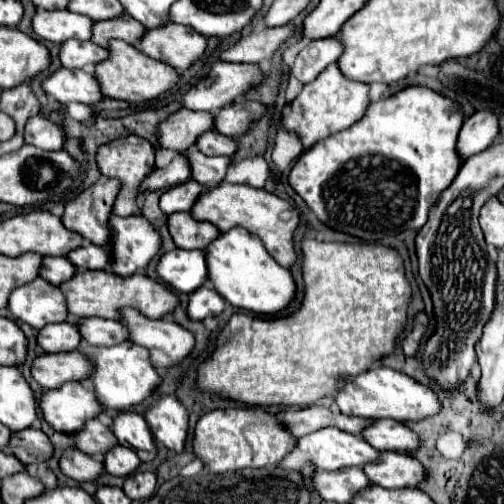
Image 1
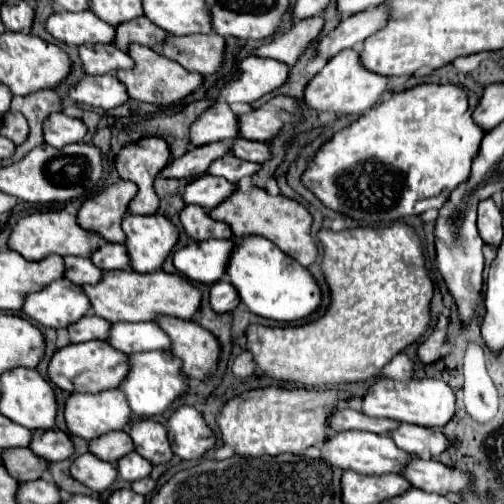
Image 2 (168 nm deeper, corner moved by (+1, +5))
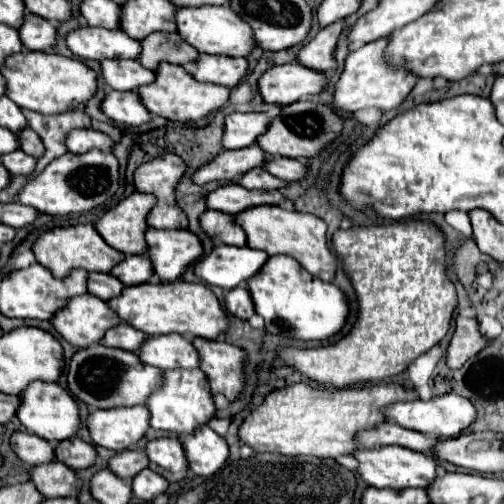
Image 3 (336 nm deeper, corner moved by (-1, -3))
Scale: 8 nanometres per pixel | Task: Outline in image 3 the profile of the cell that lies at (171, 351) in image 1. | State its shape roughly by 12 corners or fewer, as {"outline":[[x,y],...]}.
{"outline":[[194,338],[212,394],[234,402],[246,382],[246,350]]}

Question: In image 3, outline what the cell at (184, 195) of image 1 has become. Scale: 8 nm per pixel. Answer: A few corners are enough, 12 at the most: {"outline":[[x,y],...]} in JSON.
{"outline":[[238,184],[210,192],[210,210],[240,214],[248,208],[278,206],[278,190],[246,190]]}

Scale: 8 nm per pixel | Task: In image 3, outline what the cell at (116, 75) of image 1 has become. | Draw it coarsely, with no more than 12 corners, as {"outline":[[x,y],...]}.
{"outline":[[160,64],[140,88],[142,104],[174,122],[198,122],[230,90]]}

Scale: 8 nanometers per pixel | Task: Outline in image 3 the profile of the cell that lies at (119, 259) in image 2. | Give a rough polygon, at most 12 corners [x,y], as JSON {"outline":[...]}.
{"outline":[[128,256],[112,268],[124,286],[152,280],[146,256]]}

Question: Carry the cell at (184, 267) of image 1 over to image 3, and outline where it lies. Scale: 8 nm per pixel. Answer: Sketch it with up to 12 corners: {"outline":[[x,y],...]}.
{"outline":[[220,244],[196,264],[212,286],[246,284],[270,256]]}

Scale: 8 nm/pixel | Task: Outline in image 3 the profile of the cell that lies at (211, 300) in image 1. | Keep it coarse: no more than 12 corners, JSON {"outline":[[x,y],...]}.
{"outline":[[246,286],[226,292],[226,308],[242,320],[254,316]]}

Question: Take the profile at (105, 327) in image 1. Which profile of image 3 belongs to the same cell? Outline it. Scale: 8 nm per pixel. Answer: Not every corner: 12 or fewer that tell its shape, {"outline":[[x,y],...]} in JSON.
{"outline":[[182,334],[150,336],[140,360],[166,368],[200,366]]}

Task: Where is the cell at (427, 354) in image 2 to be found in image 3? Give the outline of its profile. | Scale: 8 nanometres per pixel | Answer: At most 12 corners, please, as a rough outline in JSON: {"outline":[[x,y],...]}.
{"outline":[[476,318],[458,322],[446,362],[462,368],[490,344]]}

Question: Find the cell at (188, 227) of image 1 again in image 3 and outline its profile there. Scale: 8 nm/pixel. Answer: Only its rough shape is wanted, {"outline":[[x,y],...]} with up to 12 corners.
{"outline":[[208,210],[200,224],[214,242],[246,246],[234,214]]}

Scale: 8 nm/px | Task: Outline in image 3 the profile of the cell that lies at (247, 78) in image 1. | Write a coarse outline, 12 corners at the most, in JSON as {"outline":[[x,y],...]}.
{"outline":[[302,64],[272,66],[258,82],[268,104],[320,94],[326,74]]}

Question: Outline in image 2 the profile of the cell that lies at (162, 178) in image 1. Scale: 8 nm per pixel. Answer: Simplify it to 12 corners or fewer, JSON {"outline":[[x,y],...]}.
{"outline":[[226,142],[196,146],[160,172],[178,180],[202,176],[216,158],[228,154]]}

